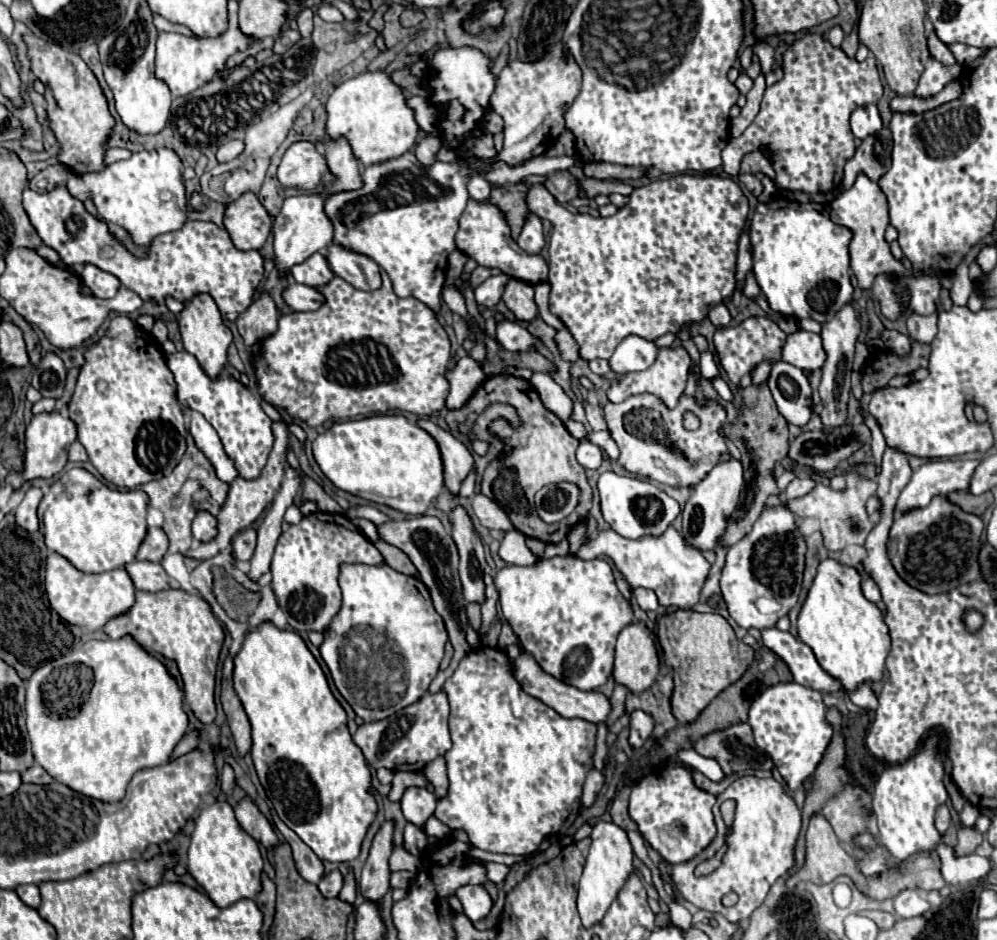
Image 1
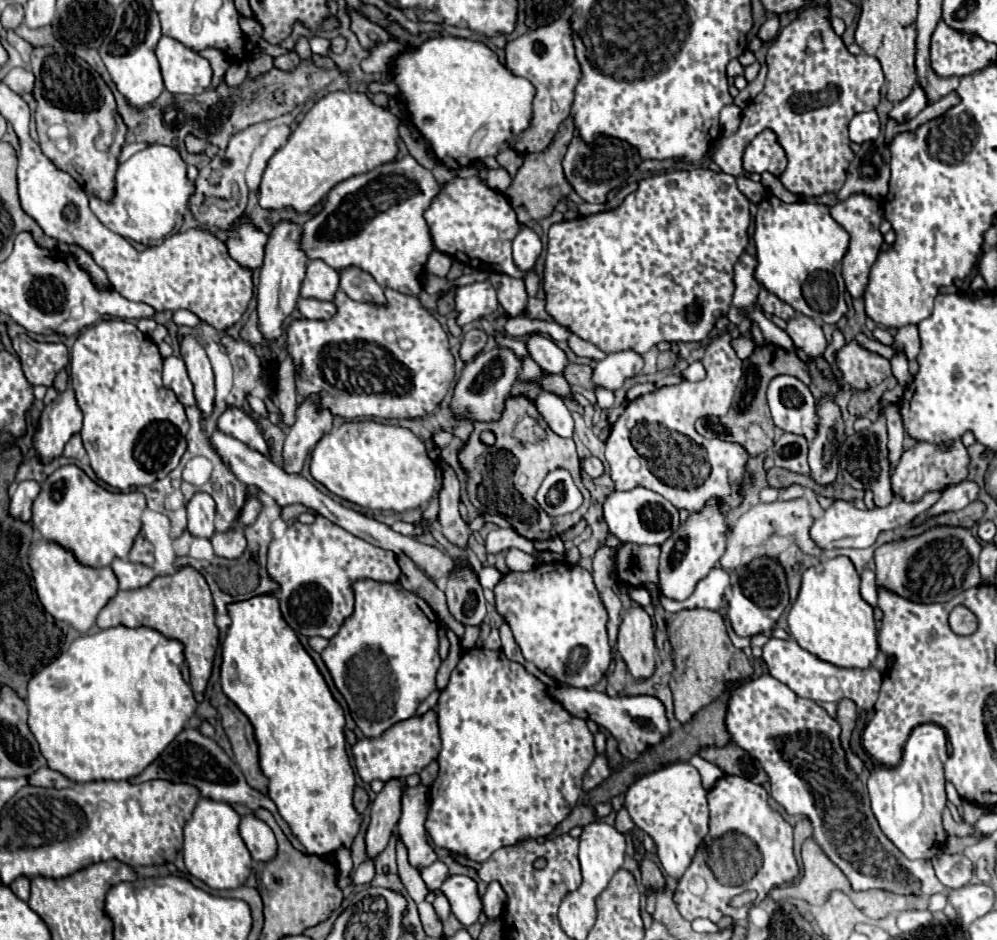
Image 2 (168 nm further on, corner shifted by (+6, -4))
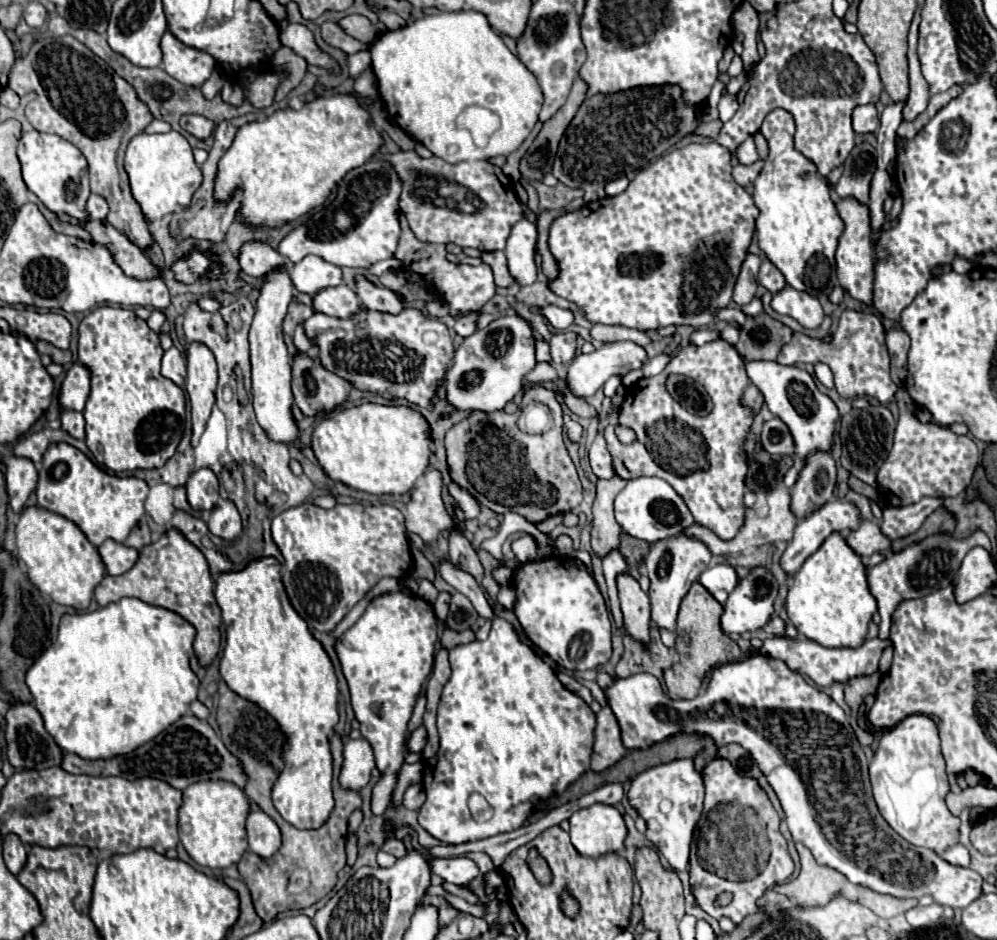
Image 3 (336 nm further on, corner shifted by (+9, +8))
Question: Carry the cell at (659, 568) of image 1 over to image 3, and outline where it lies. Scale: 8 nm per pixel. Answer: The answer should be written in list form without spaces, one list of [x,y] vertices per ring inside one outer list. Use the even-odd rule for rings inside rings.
[[[716,564],[708,570],[702,572],[702,576],[698,578],[698,582],[720,602],[724,604],[728,594],[736,588],[738,584],[738,576],[734,572],[734,568],[730,564]]]

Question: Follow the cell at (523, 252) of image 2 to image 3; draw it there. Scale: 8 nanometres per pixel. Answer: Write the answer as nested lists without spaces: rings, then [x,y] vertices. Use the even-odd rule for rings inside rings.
[[[522,218],[518,224],[514,224],[504,250],[510,274],[522,286],[532,284],[536,280],[534,248],[536,248],[536,224],[530,222],[528,218]]]

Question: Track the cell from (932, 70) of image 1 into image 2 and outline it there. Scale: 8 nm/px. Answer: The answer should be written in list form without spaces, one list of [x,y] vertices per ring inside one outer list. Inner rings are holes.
[[[915,84],[913,92],[903,102],[897,102],[893,106],[893,110],[889,112],[889,118],[893,118],[895,122],[907,122],[907,120],[915,118],[925,106],[927,106],[927,96],[921,90],[921,86]]]

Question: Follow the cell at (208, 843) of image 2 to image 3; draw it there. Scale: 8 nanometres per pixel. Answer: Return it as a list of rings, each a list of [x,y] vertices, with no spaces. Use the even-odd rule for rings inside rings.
[[[204,780],[184,790],[184,802],[178,814],[180,842],[188,856],[208,868],[230,868],[248,850],[244,822],[248,816],[248,798],[242,788],[224,780]]]

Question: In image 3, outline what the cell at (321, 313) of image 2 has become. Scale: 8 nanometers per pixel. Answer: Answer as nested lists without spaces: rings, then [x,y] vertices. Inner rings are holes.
[[[342,284],[316,292],[312,296],[312,306],[316,312],[336,316],[336,318],[348,318],[362,308],[356,292]]]

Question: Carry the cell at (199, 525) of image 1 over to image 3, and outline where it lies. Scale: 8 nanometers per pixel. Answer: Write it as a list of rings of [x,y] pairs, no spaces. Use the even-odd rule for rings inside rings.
[[[210,468],[192,472],[186,482],[186,494],[194,510],[212,510],[220,500],[216,474]]]

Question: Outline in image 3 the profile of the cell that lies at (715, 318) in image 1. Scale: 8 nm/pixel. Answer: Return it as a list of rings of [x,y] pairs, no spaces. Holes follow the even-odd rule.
[[[723,308],[718,313],[718,318],[720,320],[726,321],[726,322],[738,322],[738,324],[742,324],[744,320],[746,320],[746,316],[740,312],[740,308]]]

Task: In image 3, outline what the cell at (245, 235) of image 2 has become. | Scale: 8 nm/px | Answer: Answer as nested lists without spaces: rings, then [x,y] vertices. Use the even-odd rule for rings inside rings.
[[[260,240],[244,242],[240,246],[238,260],[242,272],[256,278],[262,278],[266,272],[270,272],[272,268],[280,268],[280,264],[286,262],[286,258],[278,250],[274,250],[268,242],[260,242]]]

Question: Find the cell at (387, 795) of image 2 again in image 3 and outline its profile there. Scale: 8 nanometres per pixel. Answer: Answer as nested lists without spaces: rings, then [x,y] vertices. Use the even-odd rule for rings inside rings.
[[[398,590],[372,598],[358,622],[334,644],[350,688],[350,700],[356,720],[360,722],[360,732],[370,742],[380,770],[380,780],[372,788],[374,816],[382,816],[392,802],[392,792],[406,754],[406,726],[420,688],[432,672],[436,640],[438,632],[432,604],[420,596],[410,596]]]

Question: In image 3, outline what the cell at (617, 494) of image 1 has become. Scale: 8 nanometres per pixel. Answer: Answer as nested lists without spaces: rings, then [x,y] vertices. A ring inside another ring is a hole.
[[[662,478],[628,480],[614,500],[614,514],[616,514],[616,522],[624,528],[626,534],[646,542],[656,542],[656,540],[674,536],[678,532],[684,532],[694,522],[684,500]]]

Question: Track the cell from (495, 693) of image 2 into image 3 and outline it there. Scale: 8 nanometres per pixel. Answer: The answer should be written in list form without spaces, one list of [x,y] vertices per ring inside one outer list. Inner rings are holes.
[[[494,618],[494,624],[492,624],[492,630],[490,630],[490,636],[486,640],[474,640],[470,644],[462,644],[462,646],[454,646],[450,650],[450,666],[452,666],[452,676],[448,680],[448,684],[444,686],[444,692],[442,692],[442,700],[440,700],[440,706],[438,706],[438,734],[440,734],[440,750],[436,754],[434,760],[426,762],[424,766],[424,776],[422,776],[422,786],[424,786],[424,792],[426,792],[426,802],[422,804],[420,812],[418,812],[418,822],[420,826],[430,832],[436,840],[440,840],[442,844],[464,844],[464,842],[476,842],[476,840],[484,840],[484,838],[490,838],[490,836],[496,836],[496,834],[502,834],[502,832],[512,832],[516,828],[520,828],[530,816],[532,816],[532,810],[536,808],[538,804],[538,796],[552,796],[552,794],[562,794],[572,782],[576,782],[588,768],[590,768],[590,754],[592,754],[592,742],[594,742],[594,726],[596,726],[596,716],[594,712],[586,706],[586,702],[582,698],[578,698],[574,692],[566,690],[560,680],[556,678],[556,674],[552,672],[552,668],[548,664],[544,664],[528,646],[524,646],[516,632],[514,632],[514,626],[504,620],[504,618]],[[470,794],[482,794],[488,804],[492,804],[492,810],[494,810],[494,816],[488,820],[488,822],[476,822],[472,816],[470,816],[470,810],[468,810],[468,798]]]

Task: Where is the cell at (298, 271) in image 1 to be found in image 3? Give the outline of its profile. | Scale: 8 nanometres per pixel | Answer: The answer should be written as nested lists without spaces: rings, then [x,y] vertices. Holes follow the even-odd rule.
[[[306,256],[292,266],[292,282],[298,292],[316,294],[322,288],[342,284],[342,270],[320,256]]]

